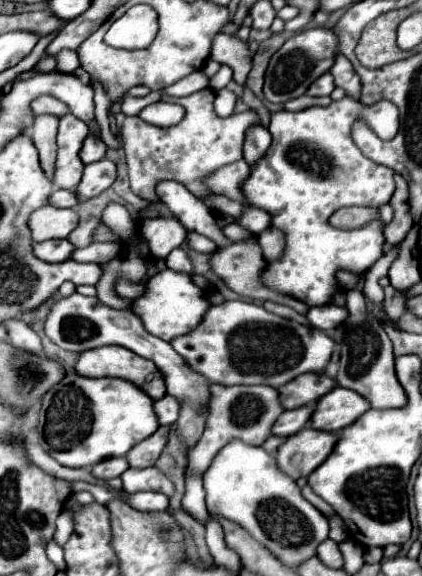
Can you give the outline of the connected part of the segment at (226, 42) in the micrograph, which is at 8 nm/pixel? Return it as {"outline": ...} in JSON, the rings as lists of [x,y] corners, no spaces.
{"outline":[[[219,34],[213,42],[211,58],[229,66],[233,70],[235,80],[239,84],[245,84],[245,78],[247,78],[247,74],[251,70],[251,62],[253,62],[247,42],[243,42],[239,36]]]}

